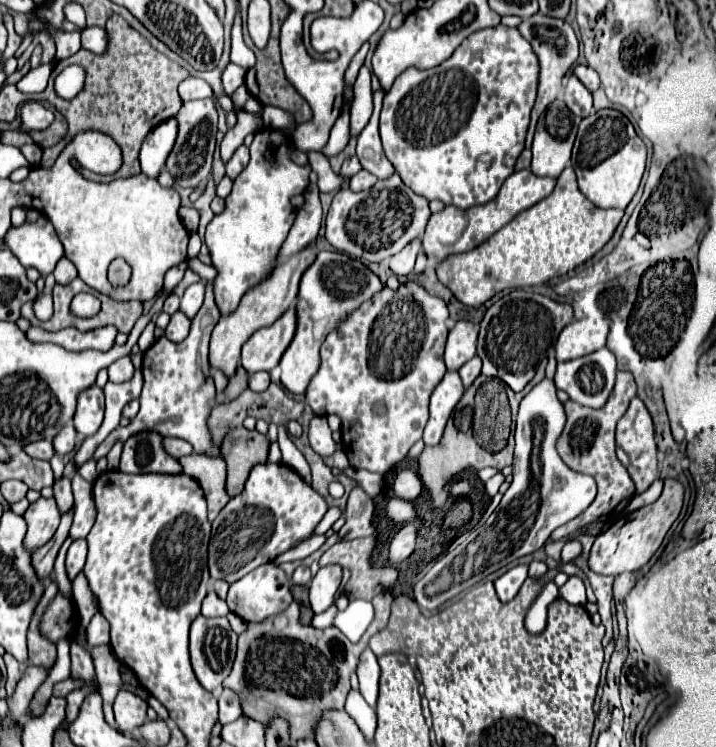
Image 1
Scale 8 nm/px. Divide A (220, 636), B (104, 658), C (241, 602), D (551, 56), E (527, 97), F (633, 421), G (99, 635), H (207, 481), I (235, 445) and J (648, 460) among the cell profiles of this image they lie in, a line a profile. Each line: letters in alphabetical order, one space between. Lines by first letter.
A
B
C
D
E
F J
G
H
I

